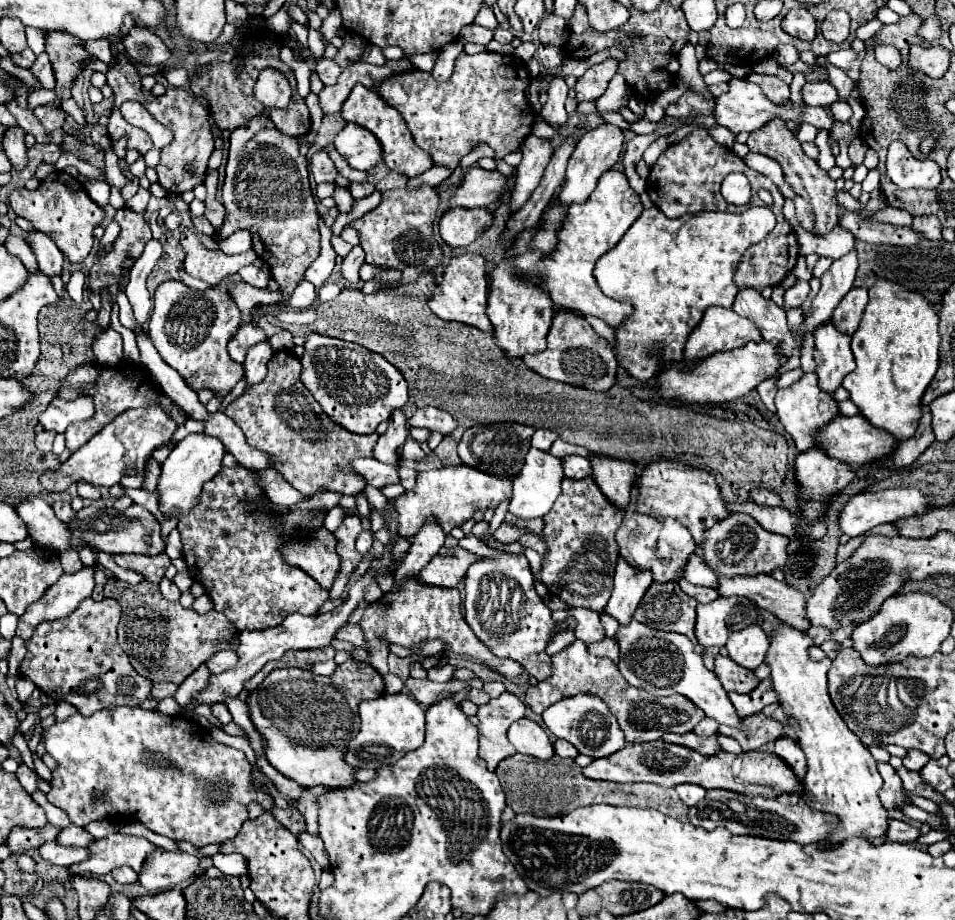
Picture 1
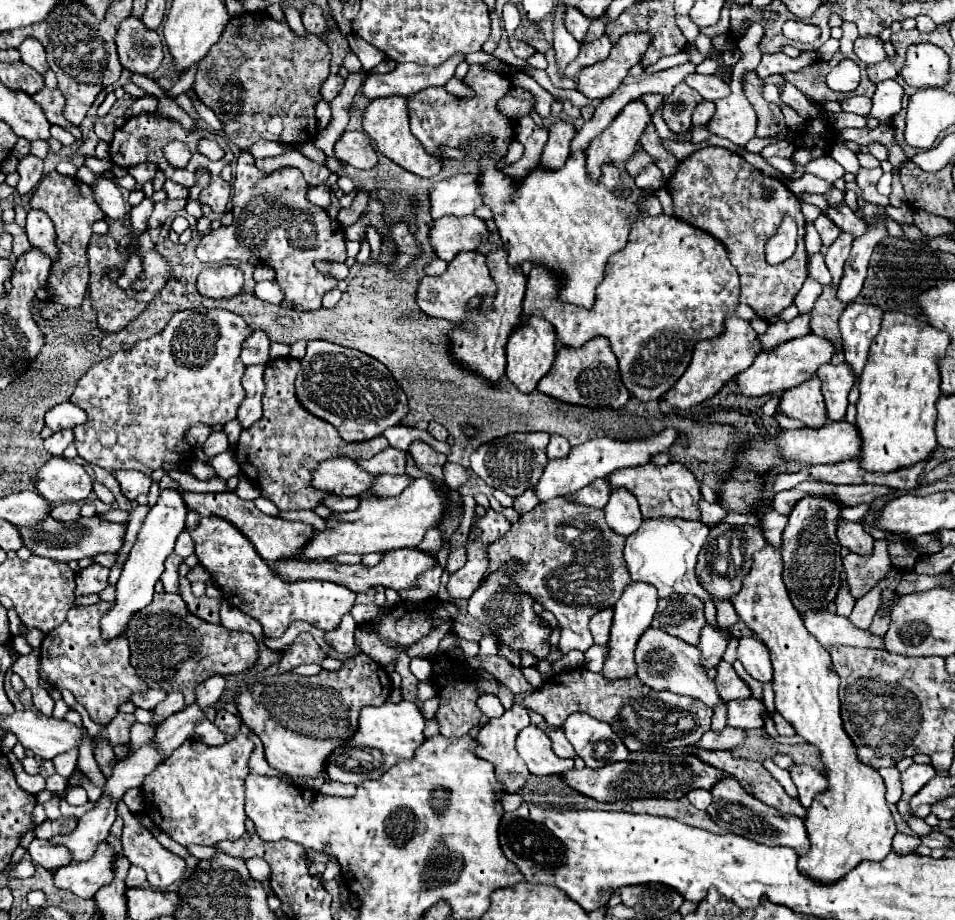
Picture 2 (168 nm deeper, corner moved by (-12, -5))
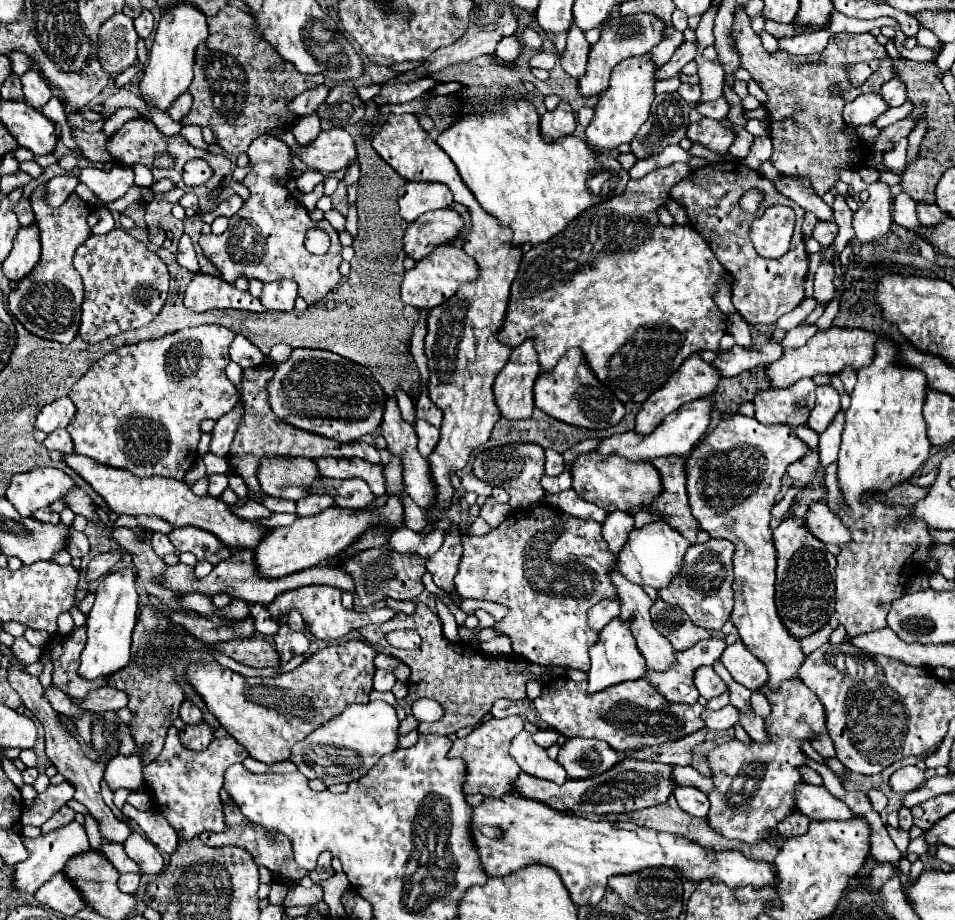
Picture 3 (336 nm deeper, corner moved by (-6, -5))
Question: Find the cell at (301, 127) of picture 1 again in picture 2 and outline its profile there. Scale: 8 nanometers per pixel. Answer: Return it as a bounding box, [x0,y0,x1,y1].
[193,12,329,150]

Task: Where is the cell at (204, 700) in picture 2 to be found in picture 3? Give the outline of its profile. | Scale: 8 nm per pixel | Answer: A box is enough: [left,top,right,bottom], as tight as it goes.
[179,700,203,724]

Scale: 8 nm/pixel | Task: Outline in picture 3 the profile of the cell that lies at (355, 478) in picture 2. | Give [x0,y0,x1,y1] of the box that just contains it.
[259,458,319,502]

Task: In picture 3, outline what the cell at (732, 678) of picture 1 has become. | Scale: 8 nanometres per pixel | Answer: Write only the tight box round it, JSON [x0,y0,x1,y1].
[695,666,725,700]

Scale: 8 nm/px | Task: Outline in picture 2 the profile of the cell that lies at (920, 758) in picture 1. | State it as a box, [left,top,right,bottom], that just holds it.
[901,764,935,800]

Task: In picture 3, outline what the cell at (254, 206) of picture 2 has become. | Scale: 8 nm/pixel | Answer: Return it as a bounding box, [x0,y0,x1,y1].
[199,134,341,304]

